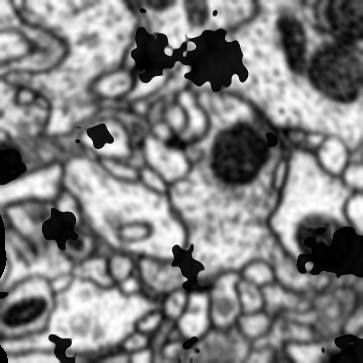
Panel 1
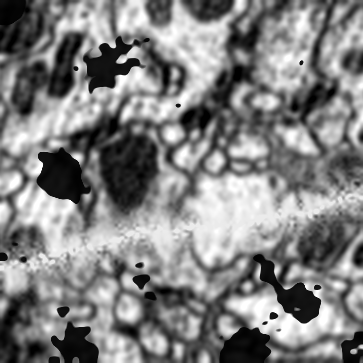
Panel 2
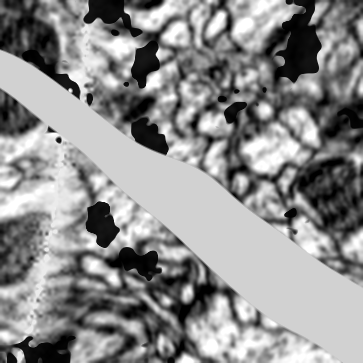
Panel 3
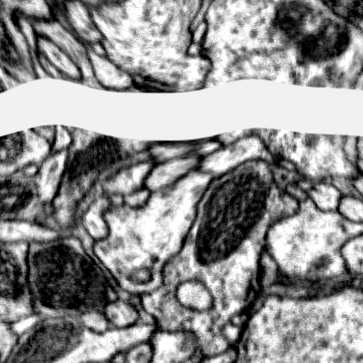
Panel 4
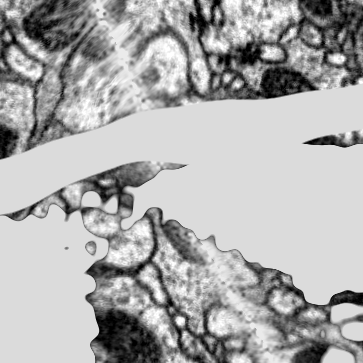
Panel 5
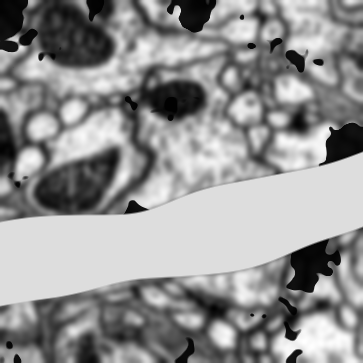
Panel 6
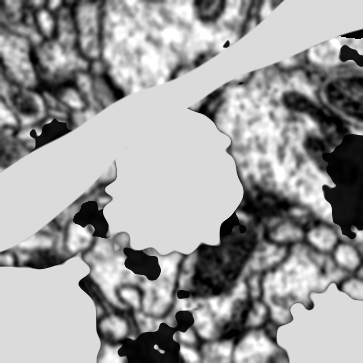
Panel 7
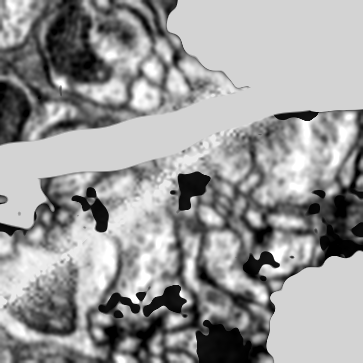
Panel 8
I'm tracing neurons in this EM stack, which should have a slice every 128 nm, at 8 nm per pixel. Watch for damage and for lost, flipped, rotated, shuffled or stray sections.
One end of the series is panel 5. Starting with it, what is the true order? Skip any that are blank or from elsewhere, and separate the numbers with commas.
5, 4, 7, 2, 1, 6, 3, 8

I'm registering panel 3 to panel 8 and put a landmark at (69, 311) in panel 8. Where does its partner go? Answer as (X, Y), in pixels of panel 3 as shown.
(26, 259)

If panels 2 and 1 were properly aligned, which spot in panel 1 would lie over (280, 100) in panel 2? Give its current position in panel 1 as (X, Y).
(70, 89)

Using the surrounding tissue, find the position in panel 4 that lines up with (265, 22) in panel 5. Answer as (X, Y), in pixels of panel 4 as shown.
(130, 51)

